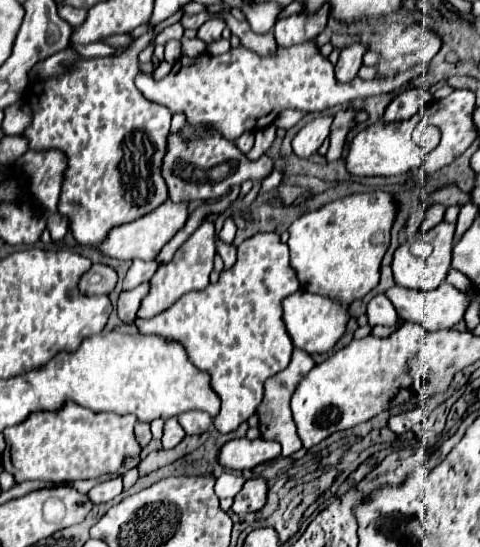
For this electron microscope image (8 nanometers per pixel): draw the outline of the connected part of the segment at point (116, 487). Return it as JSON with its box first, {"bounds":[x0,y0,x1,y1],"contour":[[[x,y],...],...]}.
{"bounds":[89,477,123,503],"contour":[[[115,477],[115,479],[109,479],[109,481],[95,485],[89,491],[89,499],[93,503],[103,503],[103,501],[115,499],[117,495],[121,495],[121,491],[123,491],[123,477]]]}

